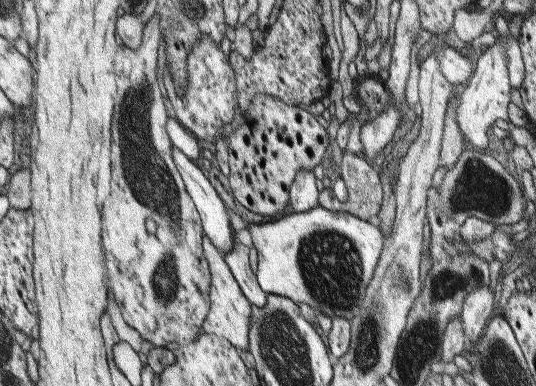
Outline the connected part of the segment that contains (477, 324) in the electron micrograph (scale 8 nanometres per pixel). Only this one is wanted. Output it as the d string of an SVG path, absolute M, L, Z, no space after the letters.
M492 284L472 289L464 298L458 317L468 343L475 342L482 334L490 314L492 314L493 302Z

